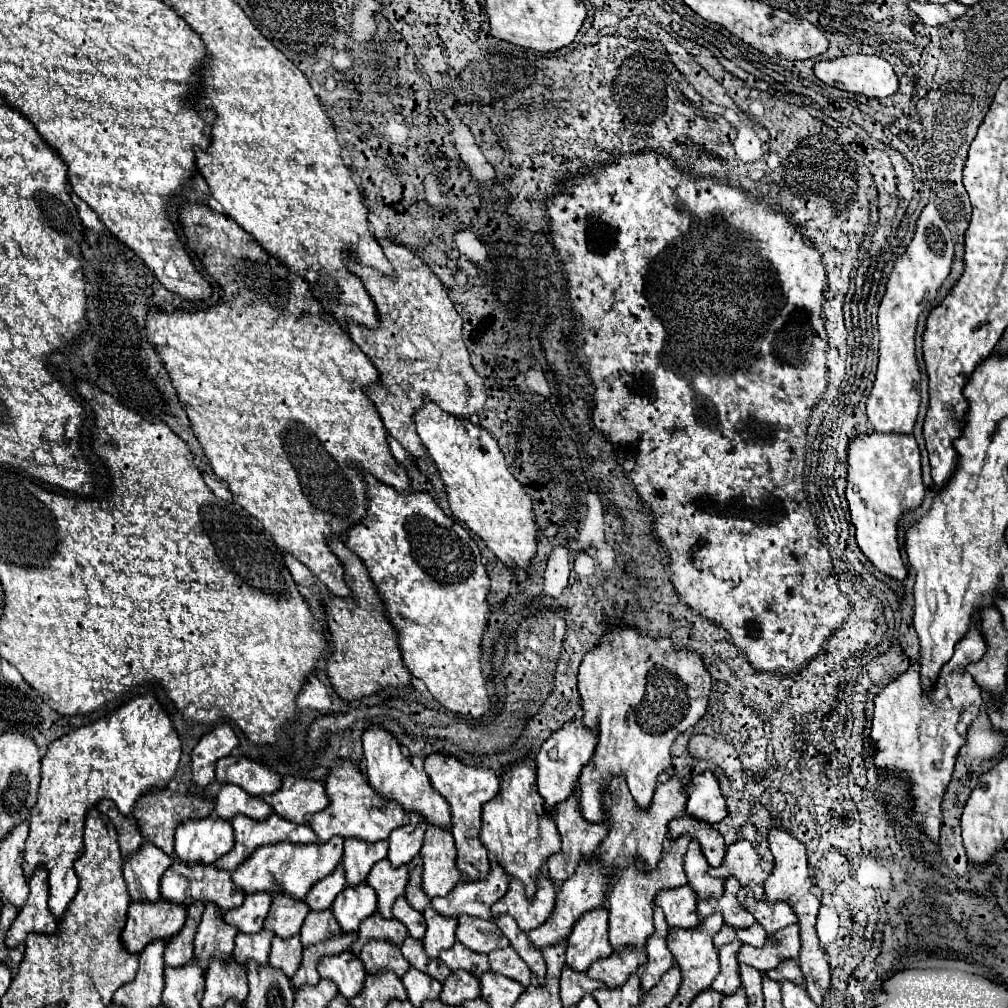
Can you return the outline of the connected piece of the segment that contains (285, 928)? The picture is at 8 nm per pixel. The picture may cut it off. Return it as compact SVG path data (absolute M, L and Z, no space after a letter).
M275 896L263 928L269 930L273 936L287 940L287 938L299 934L307 914L309 912L307 912L305 902L303 904L291 904L291 900L287 900L287 896Z

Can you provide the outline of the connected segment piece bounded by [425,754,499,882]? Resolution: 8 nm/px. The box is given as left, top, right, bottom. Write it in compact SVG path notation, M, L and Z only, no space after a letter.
M431 754L425 760L425 772L431 780L431 786L449 802L451 806L451 834L455 838L457 848L457 870L461 872L463 880L485 880L491 872L487 850L479 842L481 832L481 808L485 802L493 800L499 792L499 778L493 770L487 768L471 768L461 764L455 756Z

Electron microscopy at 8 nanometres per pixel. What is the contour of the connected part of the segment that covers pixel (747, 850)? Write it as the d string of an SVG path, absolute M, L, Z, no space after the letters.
M741 840L727 848L723 864L719 868L709 868L709 876L715 878L737 878L741 888L751 888L755 900L763 898L763 882L771 874L771 864L763 862L751 842Z

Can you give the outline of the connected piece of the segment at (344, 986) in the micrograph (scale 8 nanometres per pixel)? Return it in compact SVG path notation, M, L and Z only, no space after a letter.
M349 950L341 952L339 956L327 956L323 964L319 964L319 976L325 980L333 980L337 990L343 998L355 998L365 984L363 964L359 964L357 956L351 956Z

